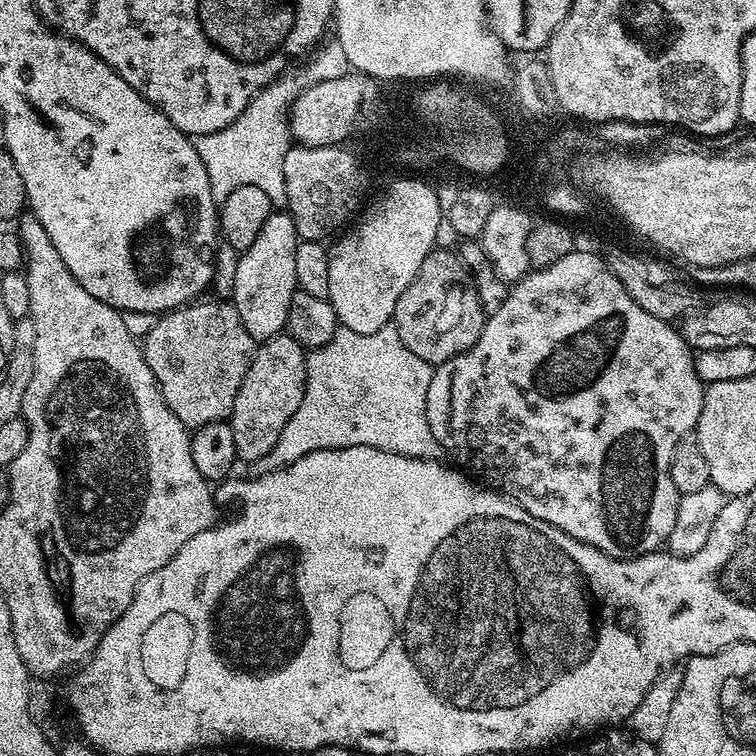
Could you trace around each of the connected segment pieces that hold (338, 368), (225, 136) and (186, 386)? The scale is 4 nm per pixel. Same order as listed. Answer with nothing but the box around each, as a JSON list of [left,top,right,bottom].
[[247,323,441,478],[195,40,350,201],[142,298,258,430]]

